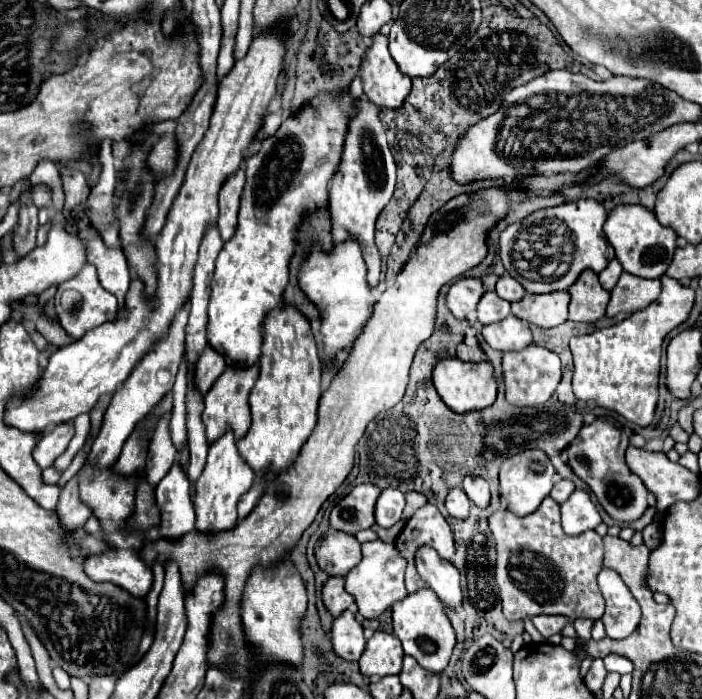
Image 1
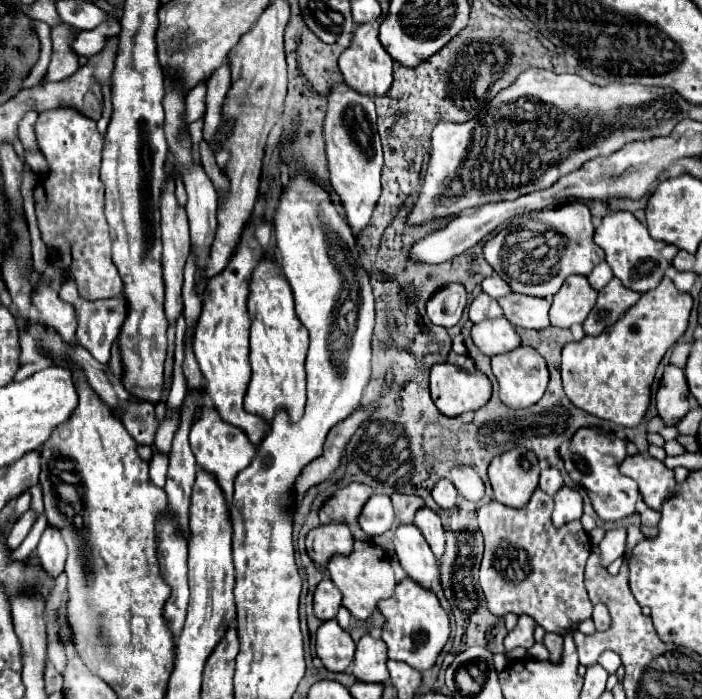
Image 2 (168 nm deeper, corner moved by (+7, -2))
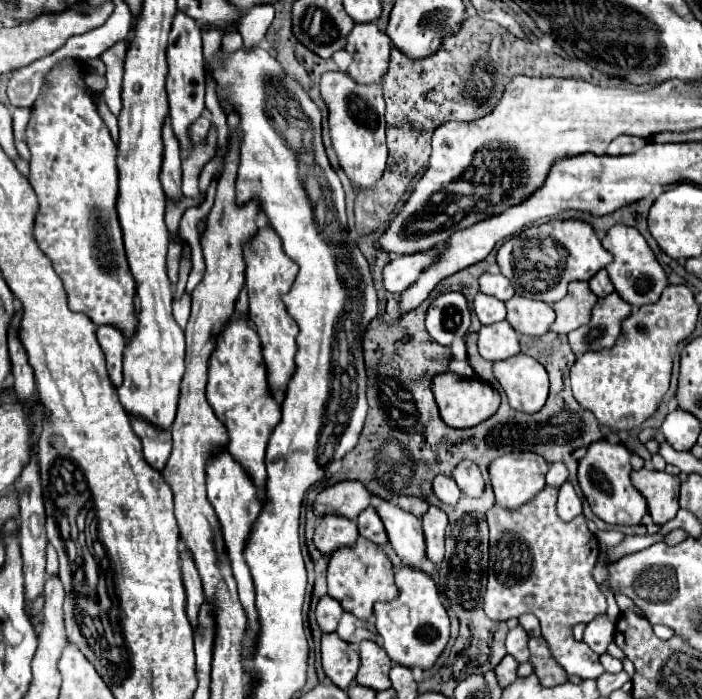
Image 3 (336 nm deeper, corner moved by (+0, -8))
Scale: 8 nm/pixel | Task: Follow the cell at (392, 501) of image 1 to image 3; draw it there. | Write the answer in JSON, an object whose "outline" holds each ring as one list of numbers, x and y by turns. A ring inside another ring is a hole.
{"outline":[[373,506,365,508,365,510,359,514,357,526,359,526,359,534,361,534,363,538,371,540,371,542,375,542,375,544,379,544,379,546,383,546,383,544,389,542,389,540,387,540,387,534,385,534,385,526,383,526,383,522,381,522,381,518,379,518,379,514,377,514,377,510,375,510]]}

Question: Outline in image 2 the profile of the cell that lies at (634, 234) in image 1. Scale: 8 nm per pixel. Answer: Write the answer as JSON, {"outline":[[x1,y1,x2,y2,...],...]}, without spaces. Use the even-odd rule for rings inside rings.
{"outline":[[610,212,602,218,602,224,596,228,594,242,606,252,606,262,612,268,614,276,630,290,634,292,648,292,654,290,662,276,668,270,668,262,662,256,662,248,666,246,664,242,658,242,650,238,646,226,634,218,630,212]]}

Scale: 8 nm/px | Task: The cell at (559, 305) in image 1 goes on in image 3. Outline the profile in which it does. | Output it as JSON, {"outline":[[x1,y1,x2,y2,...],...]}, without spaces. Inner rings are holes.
{"outline":[[515,294,511,300,505,302,505,306,507,320,519,334,541,336,549,332,551,324,555,322,555,310,545,302,537,302]]}

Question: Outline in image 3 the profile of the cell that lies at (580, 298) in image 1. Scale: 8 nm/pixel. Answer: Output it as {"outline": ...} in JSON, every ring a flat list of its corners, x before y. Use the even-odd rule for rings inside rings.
{"outline":[[581,280,571,282,567,296,553,304,557,320,553,322,551,330,559,334,569,334,579,326,589,324,595,302,597,302,597,296,589,290,587,282,581,282]]}

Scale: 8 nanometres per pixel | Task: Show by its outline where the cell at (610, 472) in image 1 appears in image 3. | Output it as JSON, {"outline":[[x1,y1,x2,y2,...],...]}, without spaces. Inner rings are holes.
{"outline":[[597,440,593,446,587,448,587,454,579,460,579,486,597,518,601,518,607,524,619,524,619,526,631,526,641,524,643,514,647,512,647,502,643,494,631,484,631,464,629,464,631,452,623,444,611,444,607,440]]}

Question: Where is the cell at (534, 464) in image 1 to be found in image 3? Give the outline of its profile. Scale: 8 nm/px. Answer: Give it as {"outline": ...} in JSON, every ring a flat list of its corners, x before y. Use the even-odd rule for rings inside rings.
{"outline":[[511,452,489,464,491,486,501,508,521,508,529,504,541,488,549,464,533,452]]}

